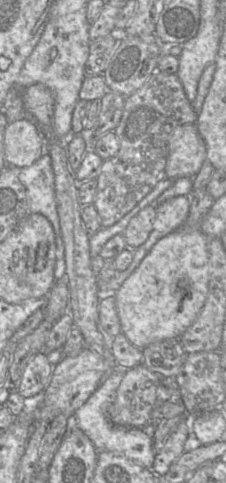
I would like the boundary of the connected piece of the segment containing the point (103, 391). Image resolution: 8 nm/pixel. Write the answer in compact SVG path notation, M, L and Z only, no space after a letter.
M118 367L110 371L97 390L72 414L72 425L82 430L89 437L98 453L112 452L134 462L139 462L137 459L139 457L143 459L143 452L150 452L150 450L152 450L151 448L154 448L151 431L148 428L114 425L107 418L108 407L116 397L117 389L126 370L127 369Z

